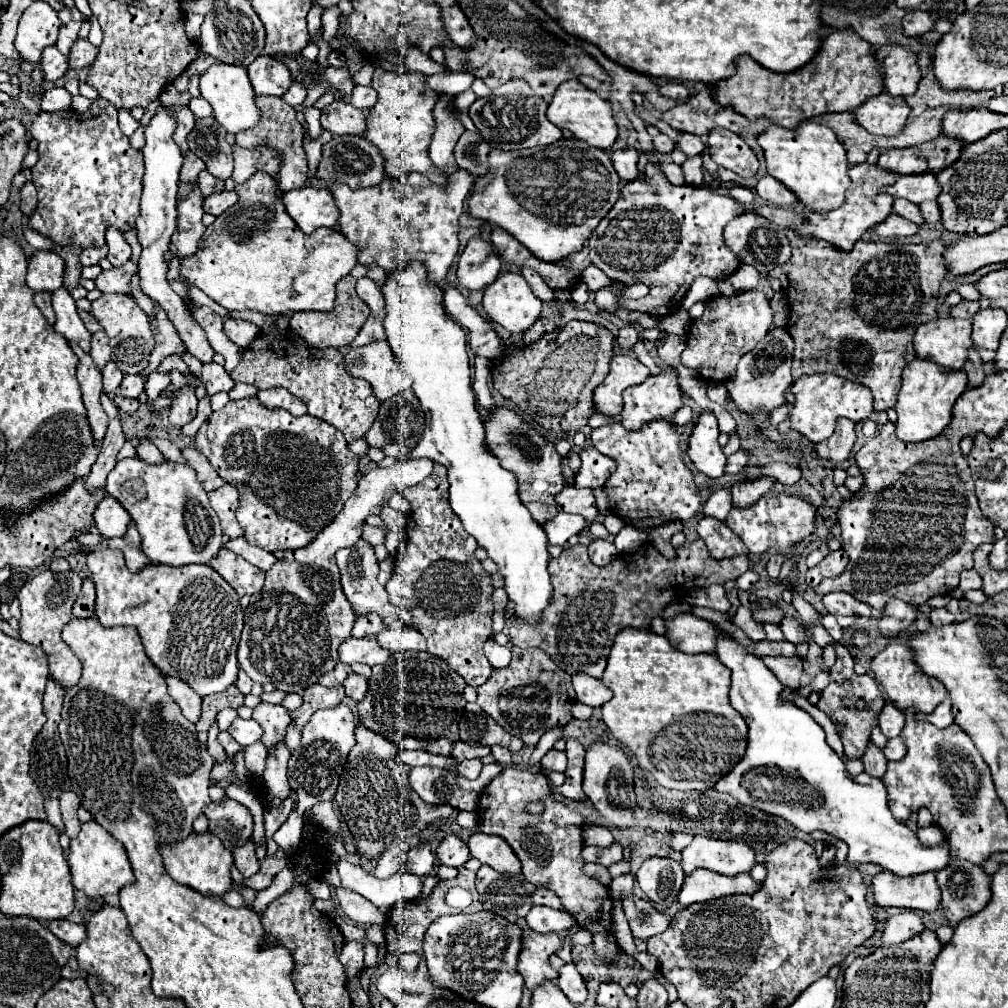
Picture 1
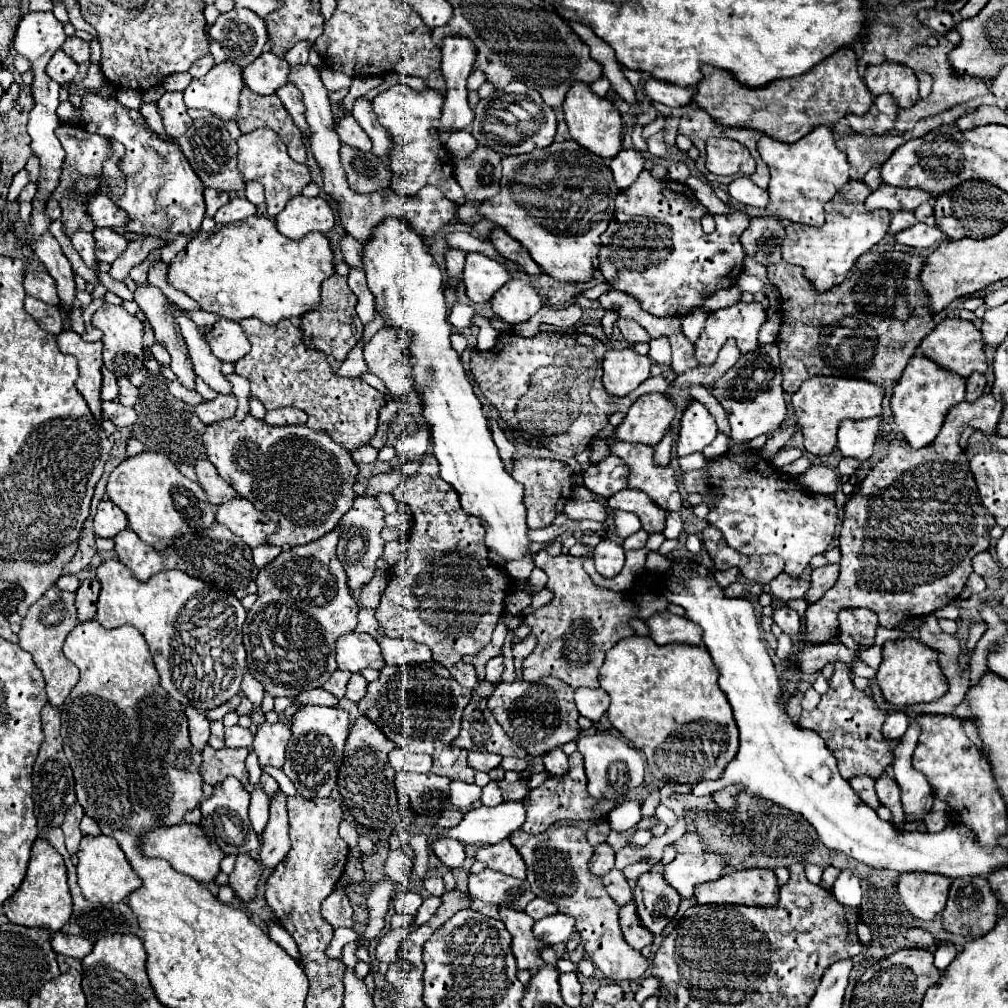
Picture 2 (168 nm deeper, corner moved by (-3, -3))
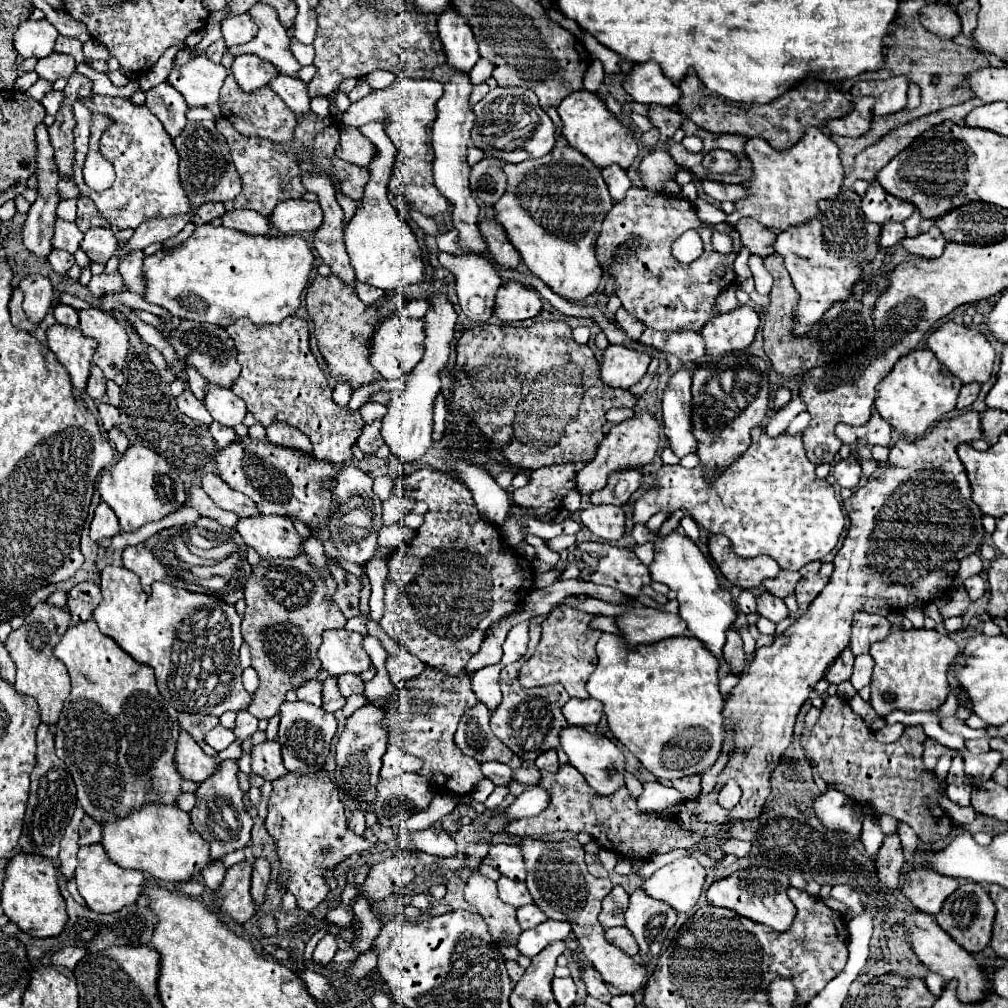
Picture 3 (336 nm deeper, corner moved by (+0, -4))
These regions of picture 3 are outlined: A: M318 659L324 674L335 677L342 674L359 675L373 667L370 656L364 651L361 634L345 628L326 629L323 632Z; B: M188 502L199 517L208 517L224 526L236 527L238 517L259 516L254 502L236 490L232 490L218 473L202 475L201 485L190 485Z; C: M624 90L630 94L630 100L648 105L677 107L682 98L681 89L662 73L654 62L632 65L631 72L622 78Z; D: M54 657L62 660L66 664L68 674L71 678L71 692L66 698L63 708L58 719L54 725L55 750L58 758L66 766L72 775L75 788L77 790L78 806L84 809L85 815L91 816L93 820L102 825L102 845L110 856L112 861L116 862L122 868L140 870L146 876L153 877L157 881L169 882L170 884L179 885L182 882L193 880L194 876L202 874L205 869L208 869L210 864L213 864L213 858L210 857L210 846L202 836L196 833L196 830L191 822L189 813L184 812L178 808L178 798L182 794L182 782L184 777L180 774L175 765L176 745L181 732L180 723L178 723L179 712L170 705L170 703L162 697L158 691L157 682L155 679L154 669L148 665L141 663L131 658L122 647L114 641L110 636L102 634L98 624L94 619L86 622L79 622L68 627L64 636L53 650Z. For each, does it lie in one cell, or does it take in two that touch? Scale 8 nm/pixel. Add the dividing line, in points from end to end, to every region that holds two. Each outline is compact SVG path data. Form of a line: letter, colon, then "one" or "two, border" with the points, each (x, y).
A: one
B: two, border (201, 485), (203, 491), (219, 507), (231, 511), (237, 517)
C: one
D: two, border (176, 805), (146, 804), (132, 811), (126, 817), (106, 821), (102, 825)

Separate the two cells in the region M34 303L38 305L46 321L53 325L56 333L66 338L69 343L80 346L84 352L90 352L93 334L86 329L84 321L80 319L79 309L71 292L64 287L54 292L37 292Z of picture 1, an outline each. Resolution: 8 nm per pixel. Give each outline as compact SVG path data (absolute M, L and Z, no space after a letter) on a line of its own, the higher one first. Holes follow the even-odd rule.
M64 287L55 290L52 293L52 306L56 314L56 323L53 325L55 332L89 353L93 334L86 329L84 321L80 319L79 309L71 292Z
M42 291L35 293L34 296L34 303L38 305L40 312L42 312L42 315L50 325L56 323L56 314L52 306L52 293L50 291Z

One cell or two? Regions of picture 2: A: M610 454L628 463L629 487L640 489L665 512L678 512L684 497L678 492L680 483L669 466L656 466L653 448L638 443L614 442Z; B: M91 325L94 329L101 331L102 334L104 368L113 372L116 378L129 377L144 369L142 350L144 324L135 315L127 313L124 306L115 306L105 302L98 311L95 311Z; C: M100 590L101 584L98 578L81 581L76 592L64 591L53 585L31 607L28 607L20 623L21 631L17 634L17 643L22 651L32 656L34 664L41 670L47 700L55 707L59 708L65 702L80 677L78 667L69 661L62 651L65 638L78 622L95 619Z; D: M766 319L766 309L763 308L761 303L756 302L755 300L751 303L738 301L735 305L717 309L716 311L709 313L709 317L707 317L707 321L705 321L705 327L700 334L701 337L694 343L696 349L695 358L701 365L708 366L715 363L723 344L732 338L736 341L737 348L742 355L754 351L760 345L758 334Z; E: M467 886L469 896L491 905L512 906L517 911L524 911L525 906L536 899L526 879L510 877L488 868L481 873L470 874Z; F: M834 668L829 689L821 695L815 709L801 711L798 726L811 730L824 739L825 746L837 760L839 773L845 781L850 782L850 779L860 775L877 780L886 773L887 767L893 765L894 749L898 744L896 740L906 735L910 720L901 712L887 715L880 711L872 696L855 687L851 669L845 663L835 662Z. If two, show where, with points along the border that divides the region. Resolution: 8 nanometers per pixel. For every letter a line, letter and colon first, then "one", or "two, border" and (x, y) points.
A: one
B: one
C: two, border (75, 592), (74, 607), (78, 621)
D: one
E: one
F: two, border (887, 715), (881, 726), (881, 733), (886, 738), (895, 740)

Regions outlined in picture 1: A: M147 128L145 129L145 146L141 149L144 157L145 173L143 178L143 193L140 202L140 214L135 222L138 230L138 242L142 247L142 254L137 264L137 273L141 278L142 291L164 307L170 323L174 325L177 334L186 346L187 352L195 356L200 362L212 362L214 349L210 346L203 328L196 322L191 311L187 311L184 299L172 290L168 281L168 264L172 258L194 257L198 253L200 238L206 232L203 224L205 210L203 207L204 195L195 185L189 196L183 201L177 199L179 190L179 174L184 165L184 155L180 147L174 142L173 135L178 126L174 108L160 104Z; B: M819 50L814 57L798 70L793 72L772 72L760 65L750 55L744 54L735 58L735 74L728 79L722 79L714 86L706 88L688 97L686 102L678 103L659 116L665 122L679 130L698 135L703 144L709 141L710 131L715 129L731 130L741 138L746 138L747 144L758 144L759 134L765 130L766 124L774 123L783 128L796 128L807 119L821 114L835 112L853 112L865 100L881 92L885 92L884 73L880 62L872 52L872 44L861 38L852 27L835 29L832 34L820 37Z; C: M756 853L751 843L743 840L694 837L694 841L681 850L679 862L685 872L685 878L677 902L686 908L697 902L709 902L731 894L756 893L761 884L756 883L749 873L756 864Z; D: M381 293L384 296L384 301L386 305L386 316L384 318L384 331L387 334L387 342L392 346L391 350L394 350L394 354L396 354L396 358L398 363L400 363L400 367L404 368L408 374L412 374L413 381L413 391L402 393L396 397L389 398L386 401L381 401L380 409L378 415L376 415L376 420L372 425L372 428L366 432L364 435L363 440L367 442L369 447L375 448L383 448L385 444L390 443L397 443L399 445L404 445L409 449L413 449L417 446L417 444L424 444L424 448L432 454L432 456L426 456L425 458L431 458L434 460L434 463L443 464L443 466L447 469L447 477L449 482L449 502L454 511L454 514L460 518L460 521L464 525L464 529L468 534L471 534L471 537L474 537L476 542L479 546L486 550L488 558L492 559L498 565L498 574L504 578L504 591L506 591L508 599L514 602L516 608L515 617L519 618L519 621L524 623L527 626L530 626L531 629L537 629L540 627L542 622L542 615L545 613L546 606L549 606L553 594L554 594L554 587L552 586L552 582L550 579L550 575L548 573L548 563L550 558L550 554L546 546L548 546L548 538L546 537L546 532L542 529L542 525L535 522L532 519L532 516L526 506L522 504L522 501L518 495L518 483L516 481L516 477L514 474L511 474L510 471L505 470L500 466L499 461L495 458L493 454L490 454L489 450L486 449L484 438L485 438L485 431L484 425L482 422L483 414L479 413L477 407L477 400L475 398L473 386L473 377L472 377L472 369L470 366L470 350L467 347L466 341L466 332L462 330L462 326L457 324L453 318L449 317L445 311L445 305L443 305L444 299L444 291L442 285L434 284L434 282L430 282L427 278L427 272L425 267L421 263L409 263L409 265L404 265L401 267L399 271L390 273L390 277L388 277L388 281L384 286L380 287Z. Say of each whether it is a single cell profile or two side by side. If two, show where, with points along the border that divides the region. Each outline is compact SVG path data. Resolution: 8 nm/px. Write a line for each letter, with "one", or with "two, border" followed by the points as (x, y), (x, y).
A: two, border (178, 200), (176, 203), (176, 228), (169, 241), (166, 252), (167, 261)
B: two, border (714, 86), (713, 95), (722, 105), (730, 105), (748, 118), (763, 116), (768, 122)
C: two, border (748, 873), (731, 876), (710, 869), (697, 868), (685, 875)
D: two, border (412, 391), (419, 401), (425, 418), (425, 430), (418, 443)

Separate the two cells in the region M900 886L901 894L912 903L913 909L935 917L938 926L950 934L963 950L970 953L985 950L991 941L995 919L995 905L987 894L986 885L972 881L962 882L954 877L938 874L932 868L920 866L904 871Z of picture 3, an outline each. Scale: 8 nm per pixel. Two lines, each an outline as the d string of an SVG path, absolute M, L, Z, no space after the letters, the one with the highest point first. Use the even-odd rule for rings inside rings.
M920 866L902 874L900 886L902 895L917 912L935 917L946 898L961 885L962 880L938 874L932 868Z
M972 881L962 882L961 885L946 898L942 910L935 916L935 922L945 930L950 937L954 938L963 950L970 953L979 953L985 950L991 941L993 924L995 919L995 905L989 894L986 885L977 884Z

